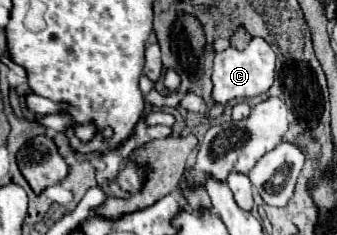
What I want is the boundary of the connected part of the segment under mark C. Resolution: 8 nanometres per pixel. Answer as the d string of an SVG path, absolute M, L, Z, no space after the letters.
M256 37L250 41L250 45L244 51L238 51L234 47L228 47L224 51L220 51L214 57L214 101L218 103L226 103L232 99L244 99L244 97L256 97L264 91L268 91L268 87L274 81L274 67L276 67L276 55L272 51L272 47Z

